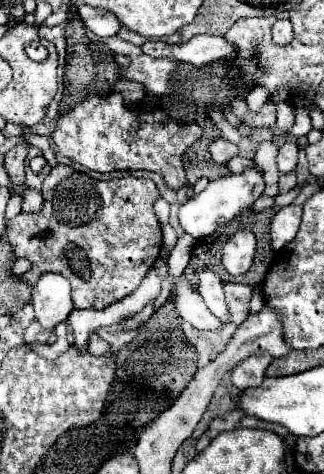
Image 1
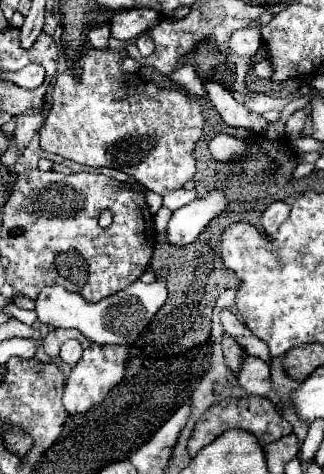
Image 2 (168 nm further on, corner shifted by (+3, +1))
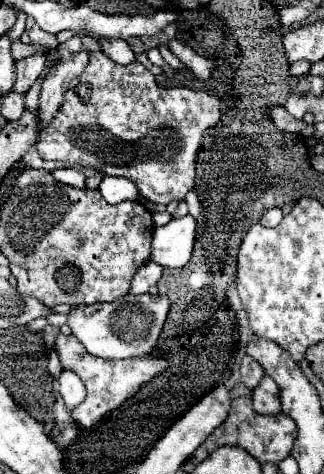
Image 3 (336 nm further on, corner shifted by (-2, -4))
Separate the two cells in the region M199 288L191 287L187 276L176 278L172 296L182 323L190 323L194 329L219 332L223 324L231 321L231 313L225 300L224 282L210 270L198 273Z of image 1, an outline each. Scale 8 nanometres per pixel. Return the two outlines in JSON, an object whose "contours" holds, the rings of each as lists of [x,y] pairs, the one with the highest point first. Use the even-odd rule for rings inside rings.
{"contours":[[[[210,270],[201,271],[198,273],[199,279],[199,292],[202,296],[202,300],[206,302],[208,310],[214,314],[214,316],[227,324],[231,321],[231,313],[225,300],[225,291],[223,291],[224,282],[220,276],[215,275]]],[[[187,276],[176,278],[173,283],[172,296],[178,316],[182,323],[190,323],[194,329],[219,332],[223,322],[219,321],[213,313],[208,310],[206,302],[197,288],[191,287]]]]}

